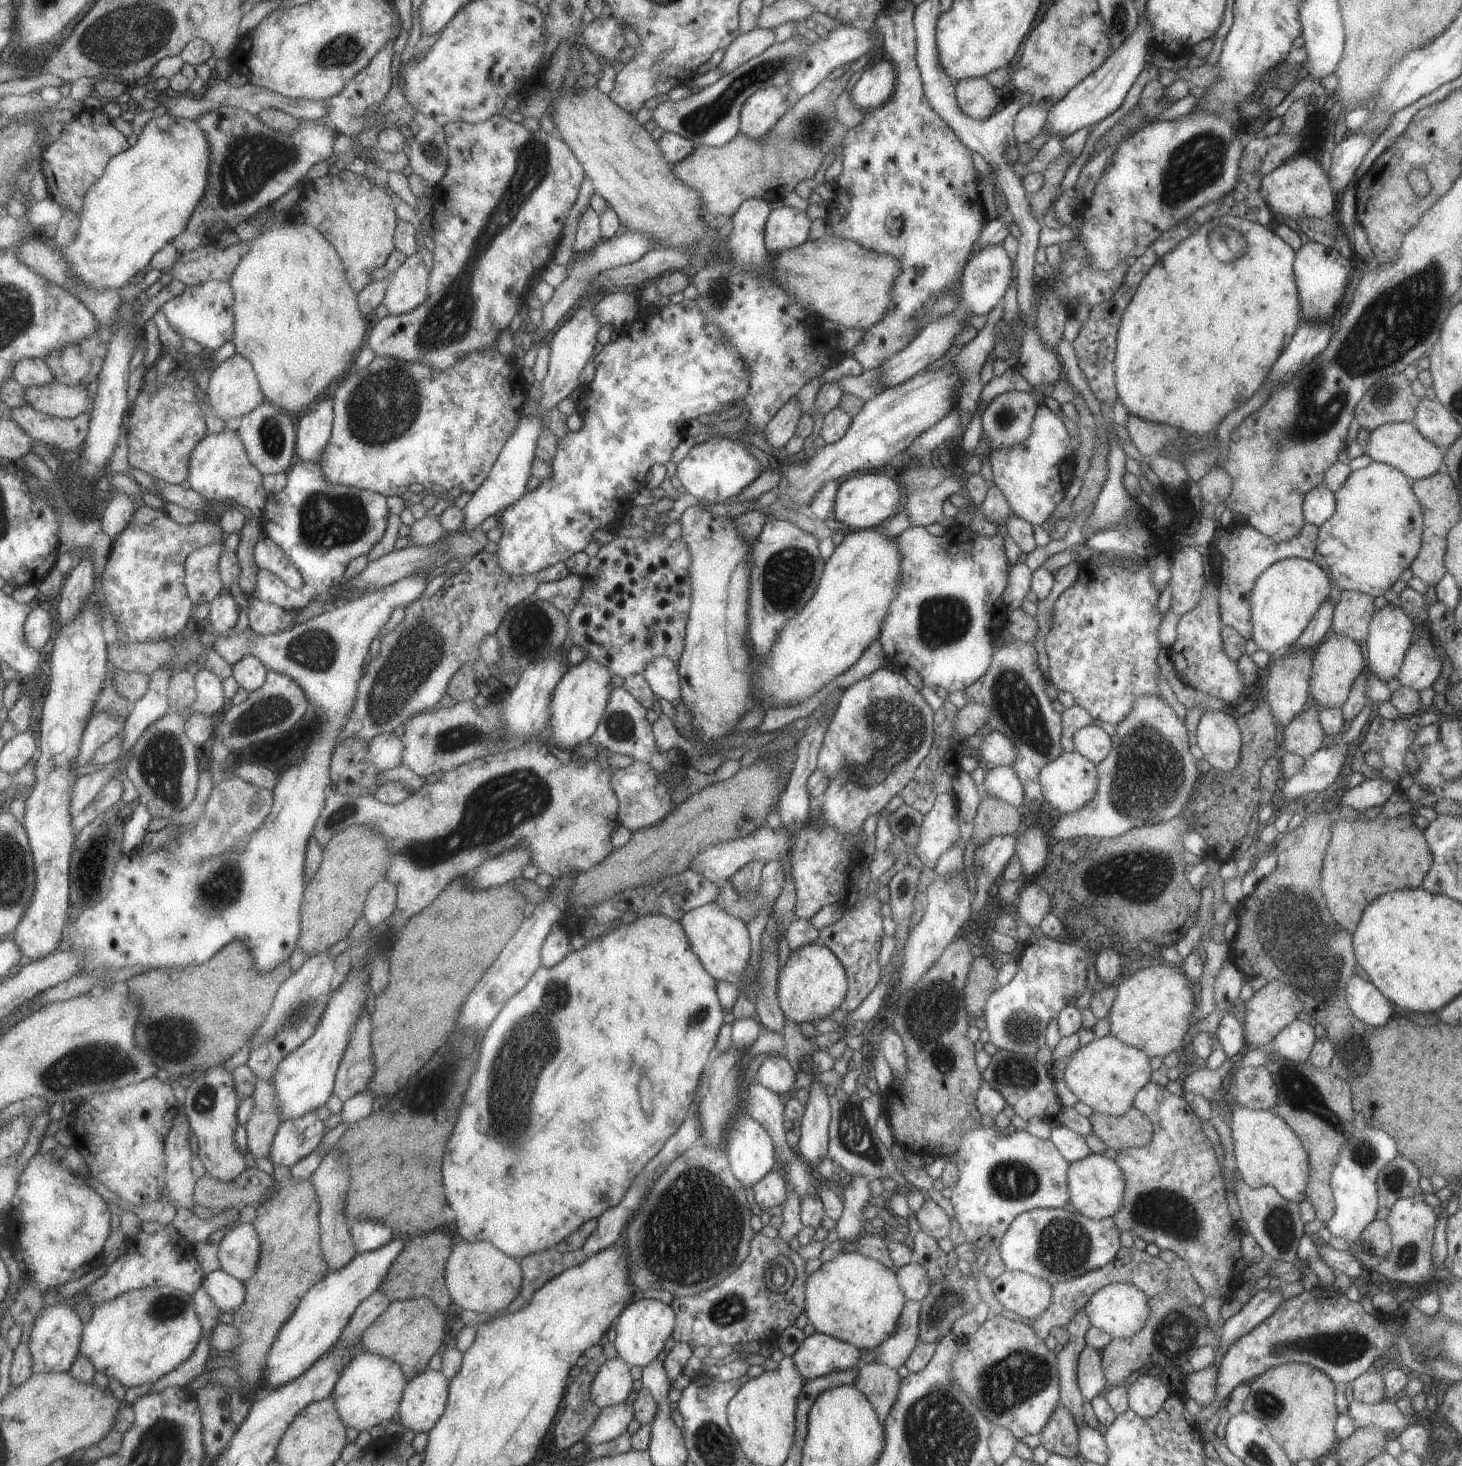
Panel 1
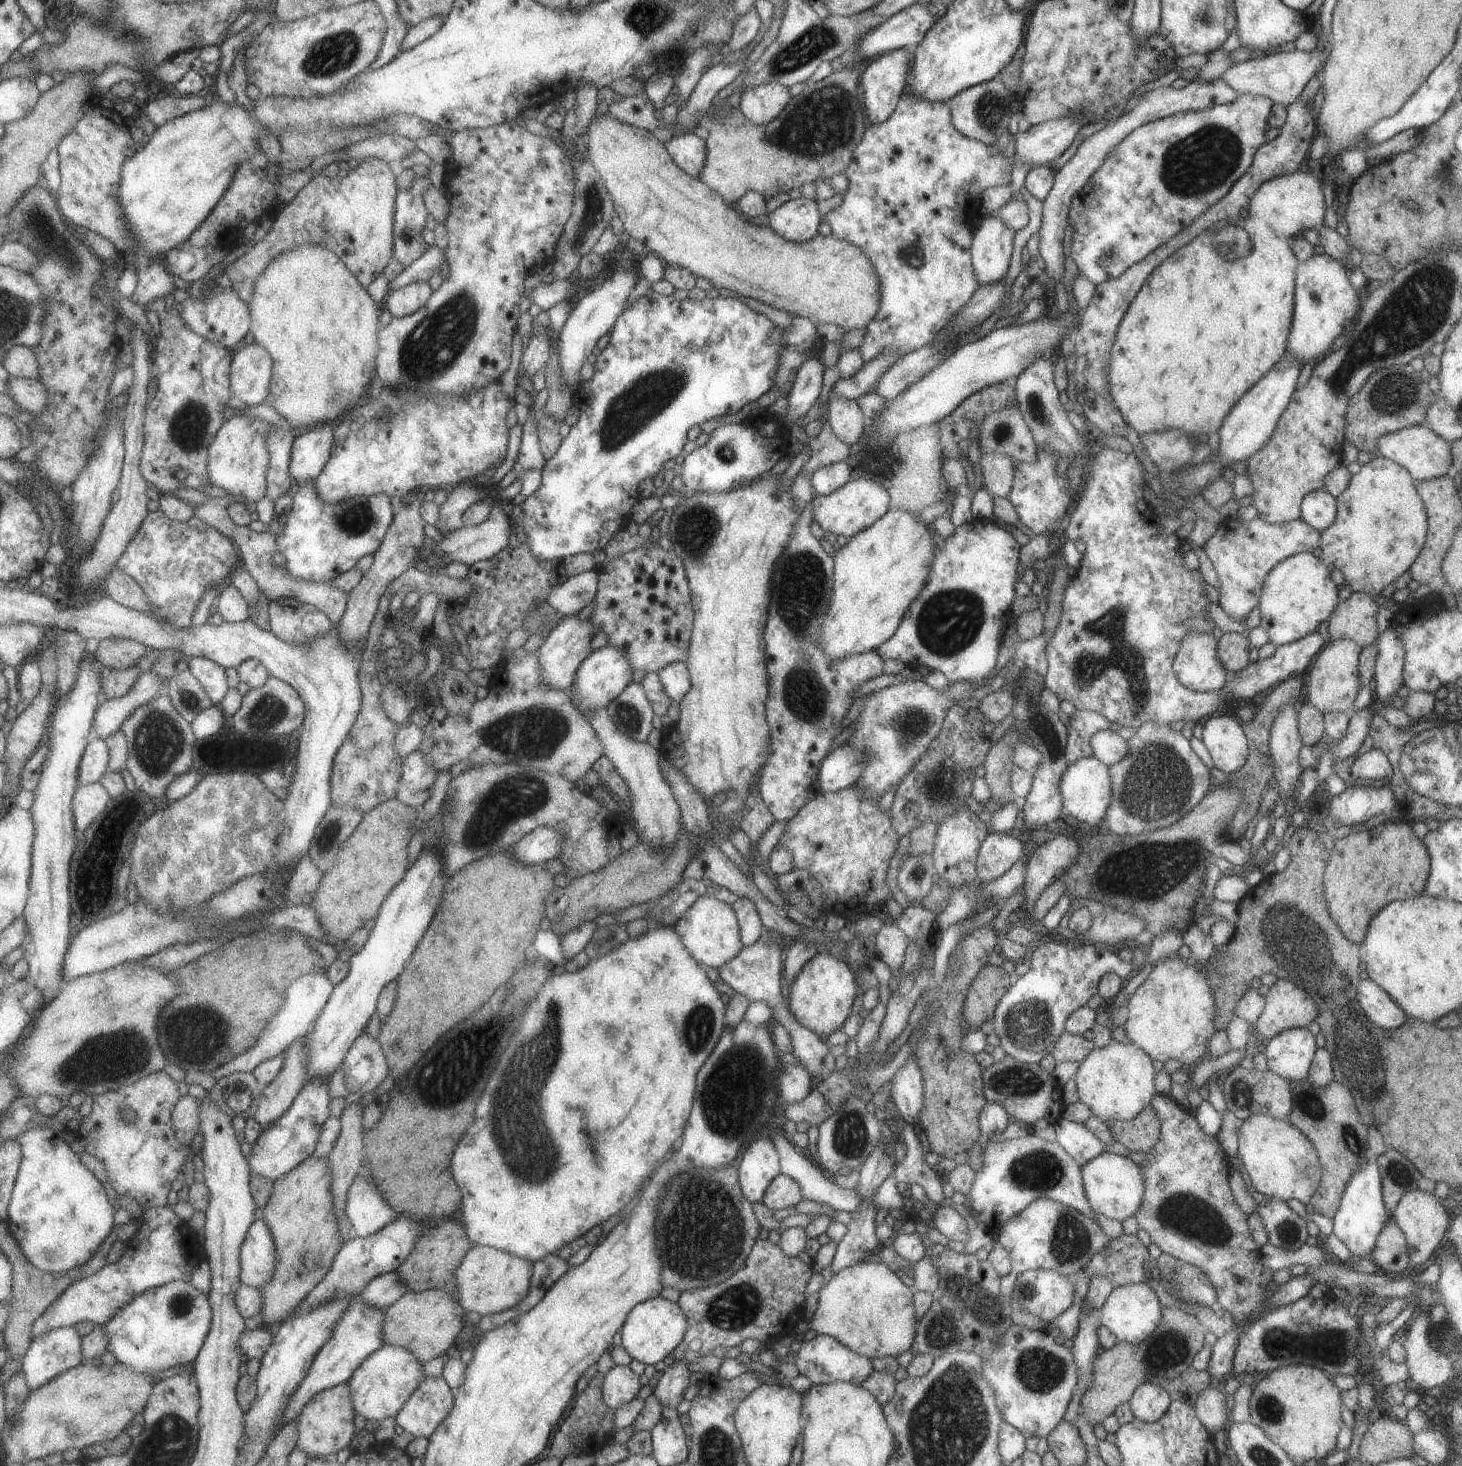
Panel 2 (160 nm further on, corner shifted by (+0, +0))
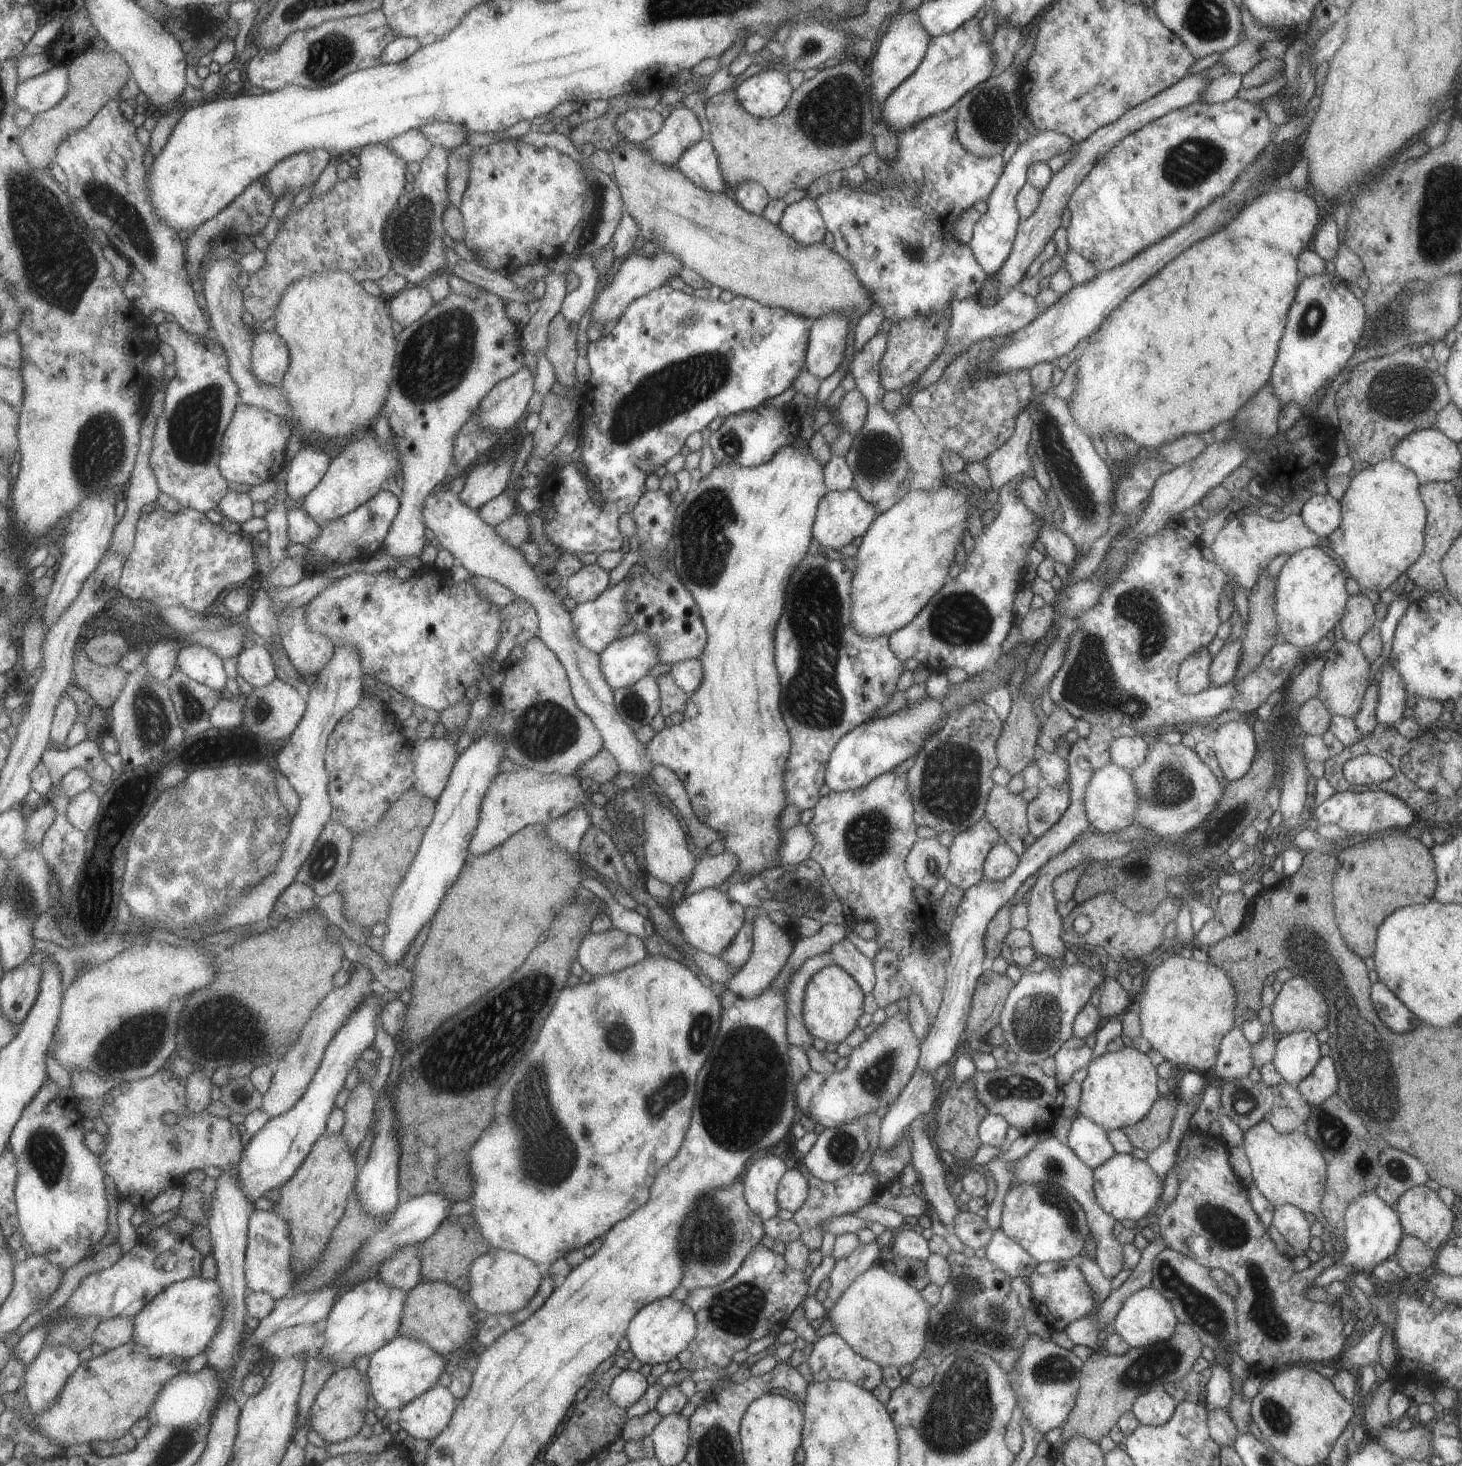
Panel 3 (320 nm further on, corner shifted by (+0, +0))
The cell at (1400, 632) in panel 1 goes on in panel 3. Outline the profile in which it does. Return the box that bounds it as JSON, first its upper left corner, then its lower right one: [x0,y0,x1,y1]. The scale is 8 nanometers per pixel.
[1376,661,1407,726]

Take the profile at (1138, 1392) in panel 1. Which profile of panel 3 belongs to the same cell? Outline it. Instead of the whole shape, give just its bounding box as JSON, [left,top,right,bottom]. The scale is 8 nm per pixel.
[1131,1387,1175,1425]

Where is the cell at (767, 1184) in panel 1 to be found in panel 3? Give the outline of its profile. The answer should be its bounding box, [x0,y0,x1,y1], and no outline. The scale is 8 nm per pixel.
[776,1168,808,1213]

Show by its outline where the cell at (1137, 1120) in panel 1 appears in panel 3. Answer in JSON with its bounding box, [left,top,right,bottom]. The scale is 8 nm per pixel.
[1121,1096,1178,1151]

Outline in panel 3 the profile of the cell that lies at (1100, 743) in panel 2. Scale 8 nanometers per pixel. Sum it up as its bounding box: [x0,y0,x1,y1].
[1108,737,1148,771]

